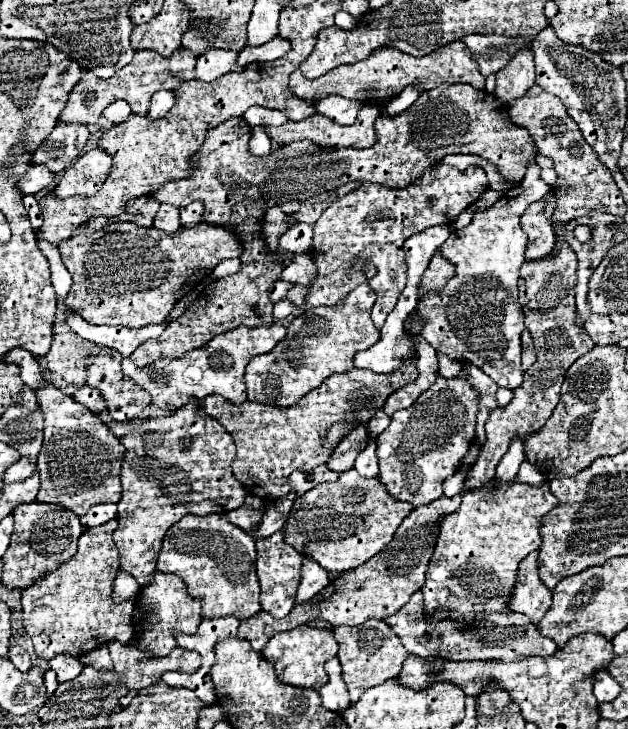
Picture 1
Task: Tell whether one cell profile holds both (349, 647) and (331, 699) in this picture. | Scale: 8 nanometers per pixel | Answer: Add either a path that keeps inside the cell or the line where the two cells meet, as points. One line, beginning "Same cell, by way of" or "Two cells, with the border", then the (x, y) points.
Two cells, with the border (337, 656), (341, 664), (342, 678), (344, 679), (346, 686), (348, 687), (351, 705)

